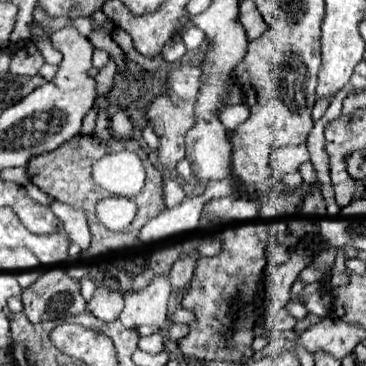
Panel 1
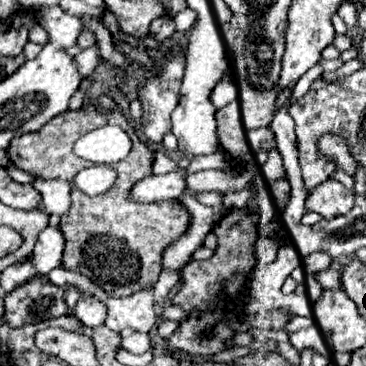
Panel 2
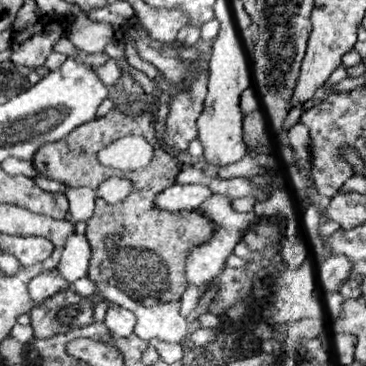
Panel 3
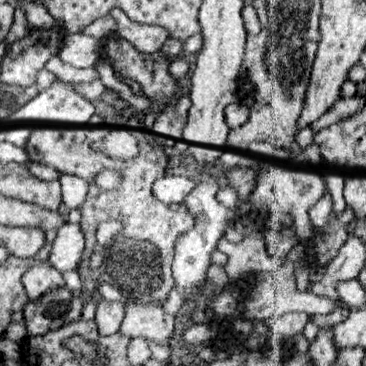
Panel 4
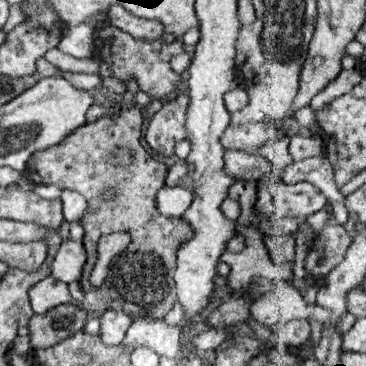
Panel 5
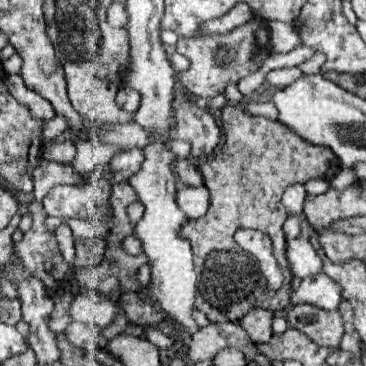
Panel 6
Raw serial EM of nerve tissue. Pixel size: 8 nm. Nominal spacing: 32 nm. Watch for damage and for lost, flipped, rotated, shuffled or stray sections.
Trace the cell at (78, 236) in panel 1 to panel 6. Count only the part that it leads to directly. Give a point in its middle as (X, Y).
(292, 198)

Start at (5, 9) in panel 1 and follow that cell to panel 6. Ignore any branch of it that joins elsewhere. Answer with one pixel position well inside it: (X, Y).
(365, 7)

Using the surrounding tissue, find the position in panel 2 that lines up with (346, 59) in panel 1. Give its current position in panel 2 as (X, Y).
(314, 44)

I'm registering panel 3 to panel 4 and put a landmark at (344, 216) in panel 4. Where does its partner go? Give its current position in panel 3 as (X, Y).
(330, 231)

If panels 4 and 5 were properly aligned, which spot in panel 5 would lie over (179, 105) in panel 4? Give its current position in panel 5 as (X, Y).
(178, 97)

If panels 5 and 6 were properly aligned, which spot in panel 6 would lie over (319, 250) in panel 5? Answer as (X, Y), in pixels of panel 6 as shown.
(49, 254)

